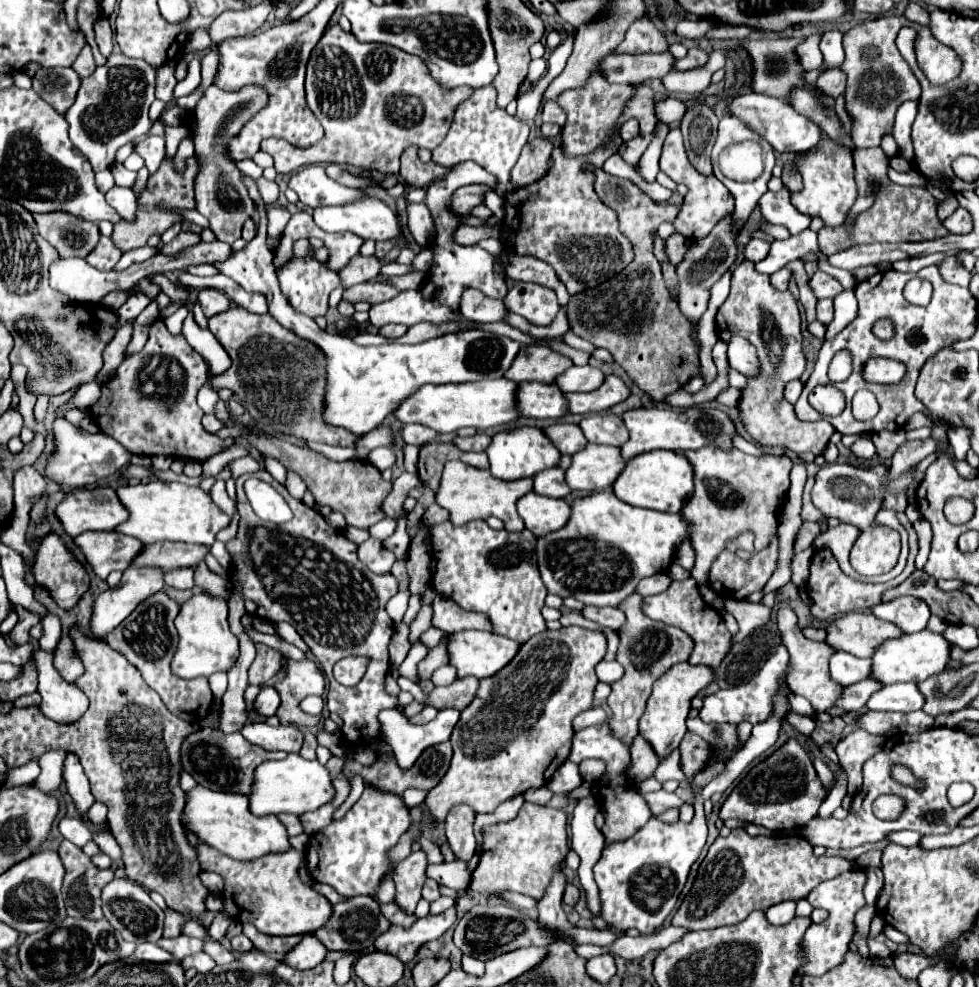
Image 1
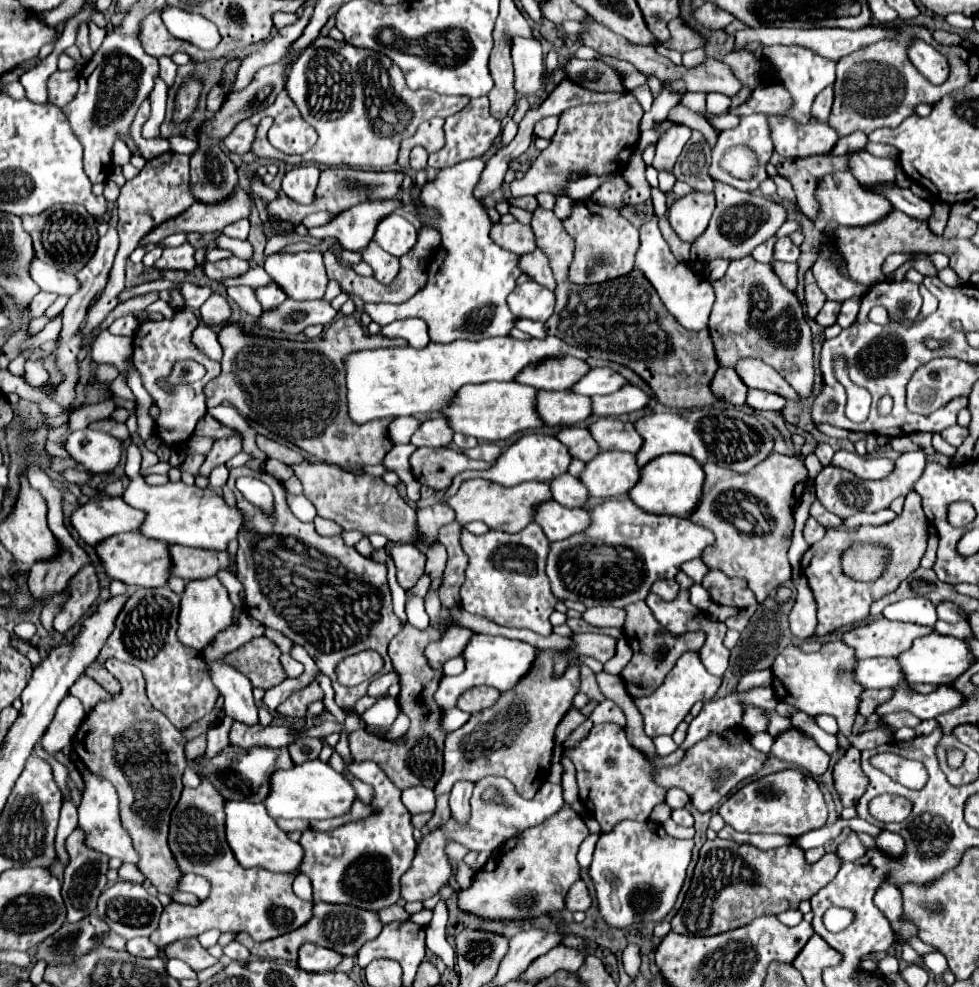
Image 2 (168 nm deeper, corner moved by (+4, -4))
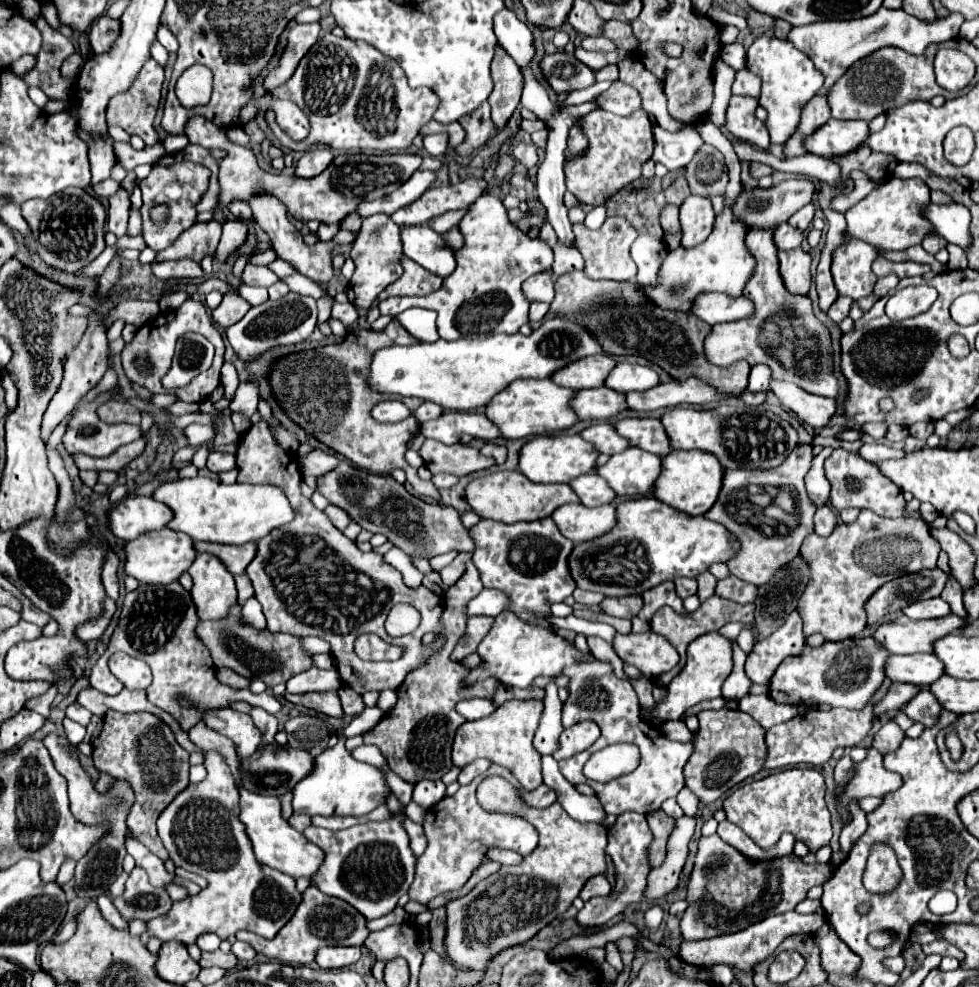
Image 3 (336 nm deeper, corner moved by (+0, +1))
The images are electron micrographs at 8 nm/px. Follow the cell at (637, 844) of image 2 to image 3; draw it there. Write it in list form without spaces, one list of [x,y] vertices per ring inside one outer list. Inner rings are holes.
[[[632,811],[618,815],[618,819],[612,827],[612,833],[608,837],[608,847],[606,847],[606,853],[614,861],[616,885],[608,896],[593,897],[585,902],[582,913],[580,910],[576,916],[576,920],[580,925],[595,926],[604,924],[622,913],[630,903],[638,903],[642,899],[642,893],[644,893],[644,887],[646,887],[646,875],[650,871],[650,865],[646,861],[646,857],[648,857],[646,849],[648,849],[650,843],[652,843],[652,833],[650,833],[650,827],[648,827],[644,815],[632,813]]]

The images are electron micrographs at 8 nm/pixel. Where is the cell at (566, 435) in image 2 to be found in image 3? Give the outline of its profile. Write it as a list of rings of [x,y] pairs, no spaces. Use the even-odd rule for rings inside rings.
[[[596,423],[596,425],[590,425],[580,435],[586,441],[594,443],[594,447],[600,453],[606,453],[606,455],[616,455],[616,453],[620,453],[620,451],[624,451],[624,449],[630,447],[626,437],[618,437],[616,427],[612,423]]]

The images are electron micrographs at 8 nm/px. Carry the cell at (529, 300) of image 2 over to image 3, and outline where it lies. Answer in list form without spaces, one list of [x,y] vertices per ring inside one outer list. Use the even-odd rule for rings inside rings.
[[[550,271],[536,273],[524,281],[522,289],[524,289],[524,295],[528,297],[528,301],[550,303],[554,297],[554,275]]]

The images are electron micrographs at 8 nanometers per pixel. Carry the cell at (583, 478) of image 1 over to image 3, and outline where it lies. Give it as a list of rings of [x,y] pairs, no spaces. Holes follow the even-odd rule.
[[[628,447],[626,451],[612,455],[610,461],[598,467],[598,475],[608,481],[608,485],[618,495],[646,495],[652,493],[654,483],[660,475],[662,459],[638,447]]]

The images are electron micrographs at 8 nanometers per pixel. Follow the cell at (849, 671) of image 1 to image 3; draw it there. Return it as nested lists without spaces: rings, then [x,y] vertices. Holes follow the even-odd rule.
[[[890,655],[886,661],[886,677],[898,683],[932,685],[932,681],[944,675],[944,663],[936,655]]]

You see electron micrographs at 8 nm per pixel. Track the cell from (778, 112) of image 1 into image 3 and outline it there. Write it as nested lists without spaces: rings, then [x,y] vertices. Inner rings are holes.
[[[830,119],[806,139],[806,149],[822,157],[840,157],[856,151],[870,135],[868,121]]]

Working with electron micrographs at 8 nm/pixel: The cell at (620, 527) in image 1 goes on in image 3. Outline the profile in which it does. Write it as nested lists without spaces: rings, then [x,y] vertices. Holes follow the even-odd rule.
[[[638,497],[618,505],[618,525],[610,533],[574,547],[574,551],[570,553],[570,571],[580,589],[598,591],[606,597],[626,597],[640,595],[646,589],[660,585],[668,579],[698,577],[700,573],[708,571],[712,563],[730,561],[736,549],[738,541],[724,525],[710,521],[706,517],[692,517],[684,511],[678,511],[658,501],[656,497]]]

